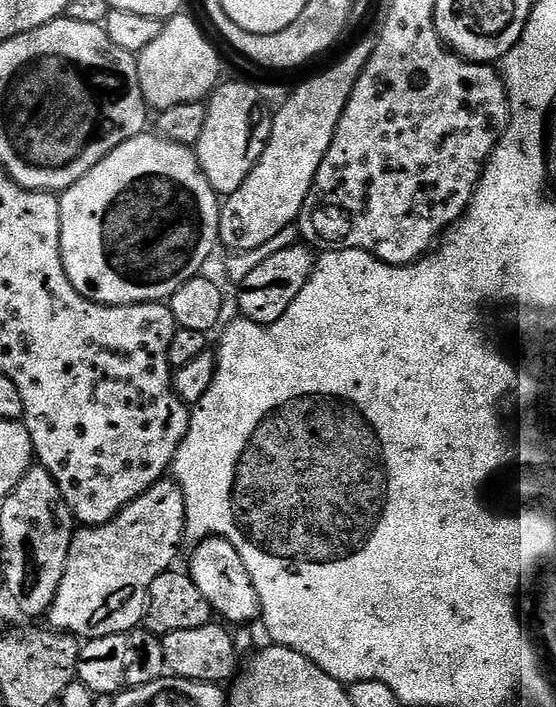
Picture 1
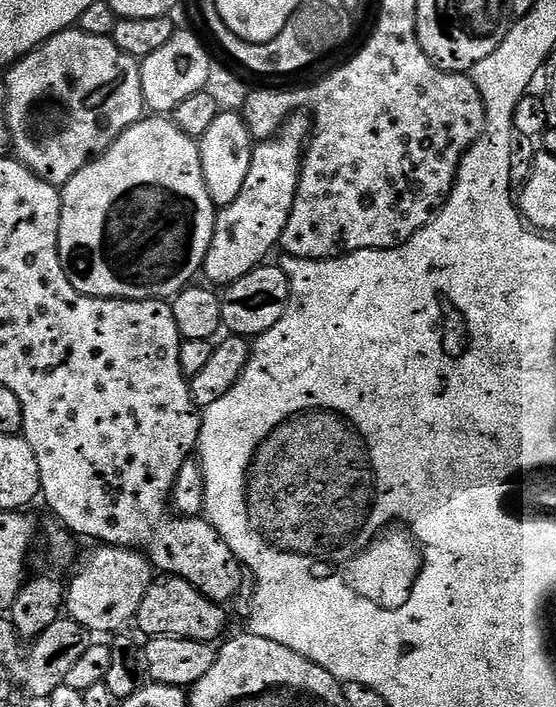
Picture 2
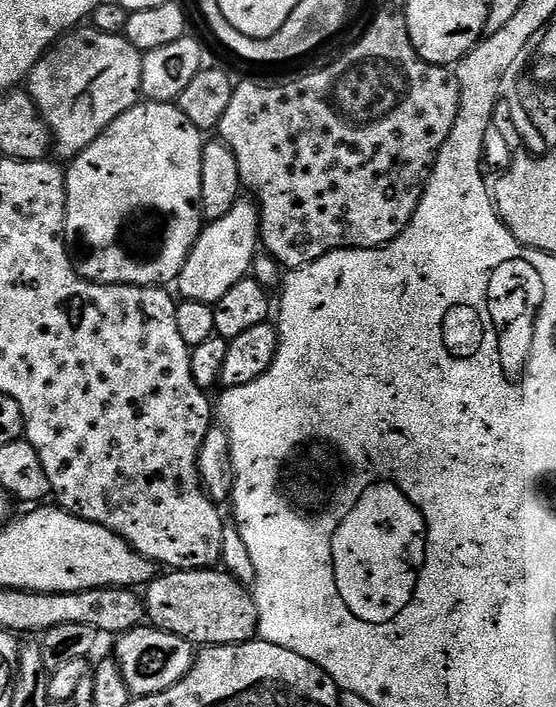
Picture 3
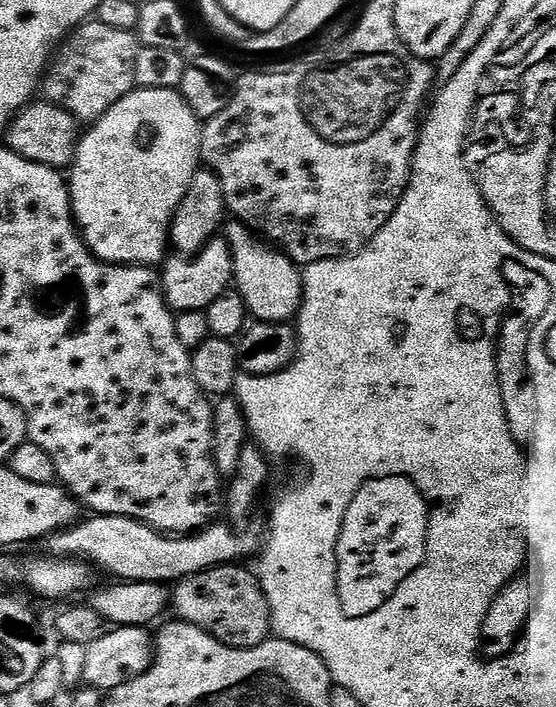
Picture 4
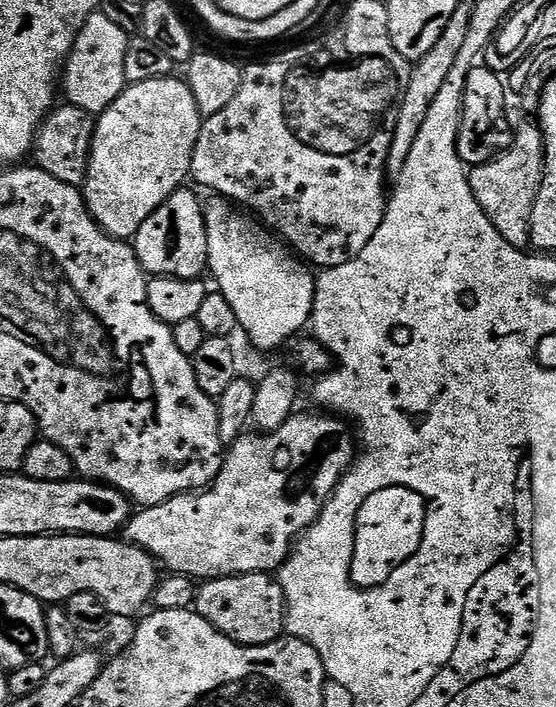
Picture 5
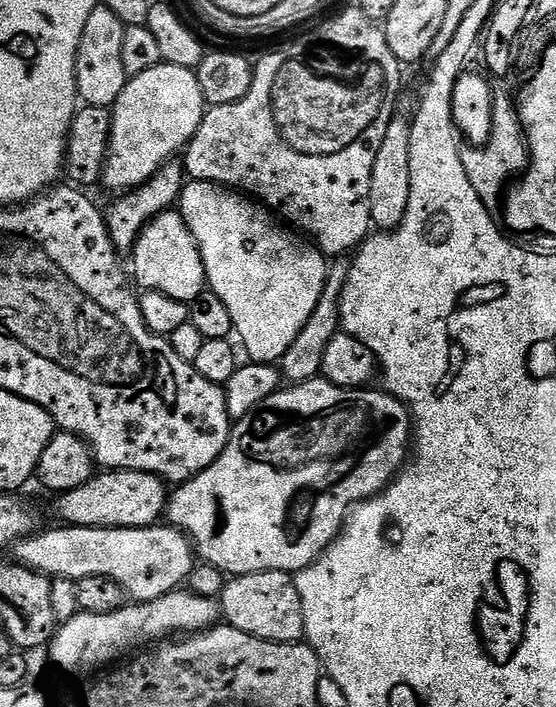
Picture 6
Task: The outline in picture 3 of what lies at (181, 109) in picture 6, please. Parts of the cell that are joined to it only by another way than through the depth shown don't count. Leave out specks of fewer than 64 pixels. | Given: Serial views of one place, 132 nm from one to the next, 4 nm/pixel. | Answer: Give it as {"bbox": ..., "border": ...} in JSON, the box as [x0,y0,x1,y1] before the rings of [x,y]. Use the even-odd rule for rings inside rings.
{"bbox":[64,102,206,288],"border":[[[137,102],[133,108],[126,110],[96,139],[86,151],[80,153],[66,168],[66,183],[64,186],[64,243],[74,261],[77,272],[86,280],[96,284],[137,284],[143,288],[153,286],[168,286],[176,279],[182,270],[194,242],[200,237],[206,217],[201,204],[204,195],[202,182],[202,154],[204,153],[205,137],[182,114],[182,110],[172,102]]]}

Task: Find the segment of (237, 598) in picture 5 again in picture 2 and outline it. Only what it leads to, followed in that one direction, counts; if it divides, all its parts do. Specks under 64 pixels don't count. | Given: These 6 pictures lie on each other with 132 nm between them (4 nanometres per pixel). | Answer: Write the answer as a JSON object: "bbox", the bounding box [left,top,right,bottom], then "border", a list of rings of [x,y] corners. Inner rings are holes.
{"bbox":[134,574,228,642],"border":[[[164,574],[153,579],[151,586],[146,590],[142,598],[142,606],[138,606],[136,611],[134,624],[135,627],[140,627],[148,638],[178,636],[187,640],[216,642],[225,635],[224,627],[228,624],[228,616],[220,608],[223,607],[217,601],[204,596],[182,576]]]}

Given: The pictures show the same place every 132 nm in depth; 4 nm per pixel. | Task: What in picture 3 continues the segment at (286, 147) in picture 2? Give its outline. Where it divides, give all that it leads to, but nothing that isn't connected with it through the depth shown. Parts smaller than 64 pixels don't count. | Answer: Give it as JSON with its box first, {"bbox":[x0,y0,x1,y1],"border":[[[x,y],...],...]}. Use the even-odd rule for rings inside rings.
{"bbox":[174,199,261,306],"border":[[[247,199],[237,200],[230,214],[222,214],[222,218],[205,223],[200,237],[194,242],[182,270],[174,281],[174,288],[180,300],[214,306],[222,298],[226,298],[226,294],[230,294],[230,290],[234,290],[240,280],[251,273],[252,262],[261,247],[260,209],[251,199]]]}

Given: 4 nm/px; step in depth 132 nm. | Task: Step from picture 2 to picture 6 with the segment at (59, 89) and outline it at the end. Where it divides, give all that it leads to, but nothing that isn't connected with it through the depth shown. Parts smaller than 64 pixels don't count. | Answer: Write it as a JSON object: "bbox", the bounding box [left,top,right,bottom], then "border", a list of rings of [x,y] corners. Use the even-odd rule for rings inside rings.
{"bbox":[76,2,130,109],"border":[[[104,2],[93,10],[86,21],[76,59],[76,95],[85,105],[111,109],[128,84],[130,77],[126,74],[126,66],[122,66],[124,30],[124,23]]]}

